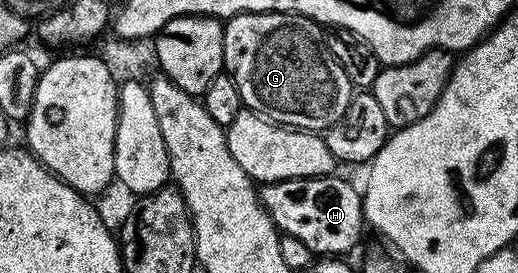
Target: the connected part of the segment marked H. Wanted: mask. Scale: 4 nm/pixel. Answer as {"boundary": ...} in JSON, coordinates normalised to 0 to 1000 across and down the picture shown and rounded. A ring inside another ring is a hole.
{"boundary":[[[654,645],[566,652],[512,670],[500,725],[517,791],[546,861],[579,879],[606,938],[668,938],[699,872],[707,795],[699,773],[699,711]]]}

